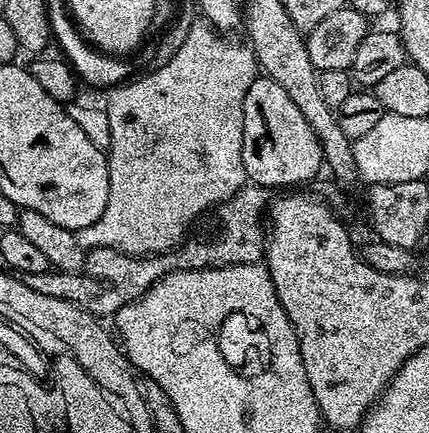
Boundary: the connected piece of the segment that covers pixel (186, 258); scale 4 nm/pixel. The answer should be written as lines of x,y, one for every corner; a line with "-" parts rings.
245,184
235,196
213,206
203,215
204,231
185,237
175,248
163,254
133,256
109,246
93,246
84,255
84,270
58,270
23,275
26,288
66,300
87,314
115,316
123,306
137,302
155,282
178,270
221,270
223,266
250,266
259,263
266,254
266,226
260,223
269,205
269,191
263,186

